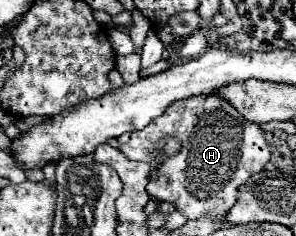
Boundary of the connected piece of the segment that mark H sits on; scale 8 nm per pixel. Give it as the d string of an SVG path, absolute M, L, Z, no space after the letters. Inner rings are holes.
M202 95L170 104L160 118L152 120L138 134L132 134L130 142L122 144L120 150L130 160L144 160L160 138L172 134L182 140L182 152L172 156L166 162L166 168L158 168L158 180L148 182L146 190L154 200L174 204L188 220L220 220L236 202L240 184L264 170L270 160L270 150L258 124L248 124L248 120L244 120L228 102L216 96Z

